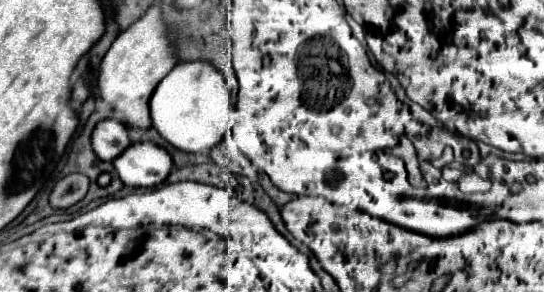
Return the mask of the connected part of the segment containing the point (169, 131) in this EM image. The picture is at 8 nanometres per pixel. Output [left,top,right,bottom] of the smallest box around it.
[150,61,236,153]

